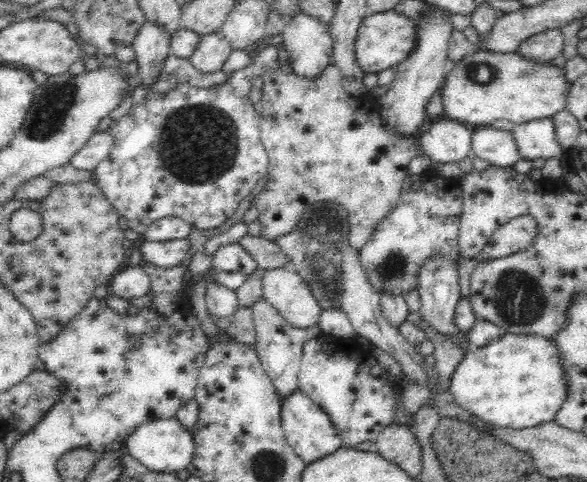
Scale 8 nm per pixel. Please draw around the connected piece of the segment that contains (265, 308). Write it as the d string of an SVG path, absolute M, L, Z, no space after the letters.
M263 296L254 302L252 308L253 322L256 330L255 348L264 369L272 378L272 383L275 385L281 399L281 397L298 388L297 373L301 364L304 343L316 337L322 331L317 323L309 325L307 328L295 328Z

